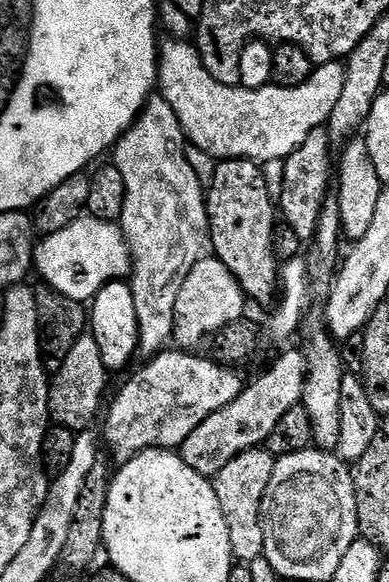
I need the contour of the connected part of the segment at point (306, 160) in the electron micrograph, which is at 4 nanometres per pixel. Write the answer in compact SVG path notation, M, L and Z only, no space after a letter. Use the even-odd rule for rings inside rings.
M325 127L312 130L292 155L286 157L284 166L284 190L280 197L280 216L303 242L314 239L314 231L320 222L320 210L326 197L332 192L332 177L336 172L336 160L330 157L332 149Z

